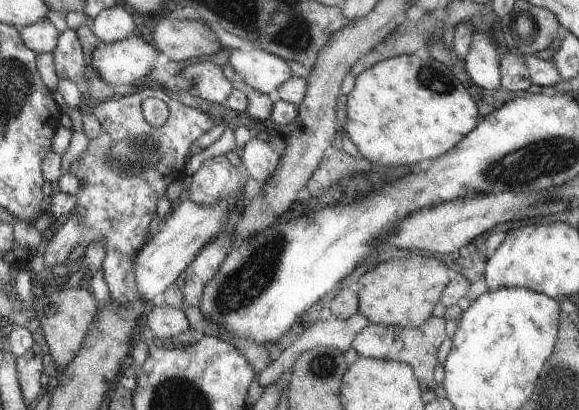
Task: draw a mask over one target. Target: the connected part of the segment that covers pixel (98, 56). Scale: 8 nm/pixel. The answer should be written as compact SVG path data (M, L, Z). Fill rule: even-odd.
M134 35L113 43L102 43L94 51L93 66L106 84L131 85L149 75L155 48Z

